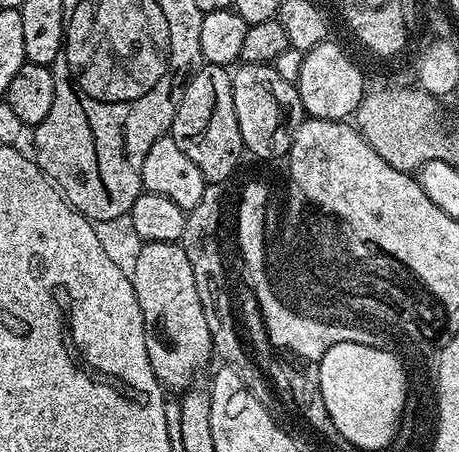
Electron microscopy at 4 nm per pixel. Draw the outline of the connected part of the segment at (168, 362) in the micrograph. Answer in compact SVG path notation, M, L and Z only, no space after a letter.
M150 242L141 243L139 247L140 253L137 254L132 268L130 267L130 275L144 319L148 361L161 385L168 390L173 388L176 394L180 394L197 383L196 375L199 374L200 368L207 366L208 359L213 359L210 326L206 326L206 314L202 314L198 286L194 286L194 270L190 266L190 258L186 258L184 245L179 242Z

